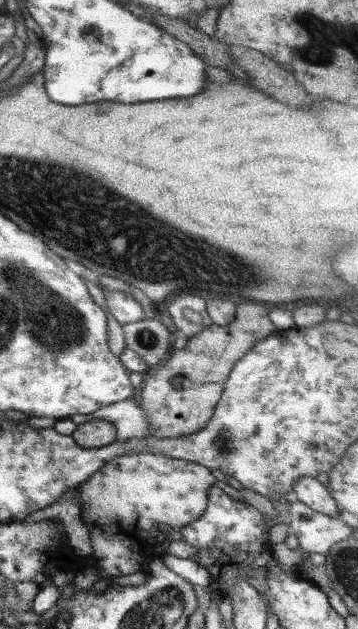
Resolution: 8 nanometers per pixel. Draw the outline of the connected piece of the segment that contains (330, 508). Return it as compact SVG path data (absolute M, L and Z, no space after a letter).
M302 475L296 477L291 485L291 489L294 492L294 500L302 502L308 508L320 514L338 517L340 508L328 494L325 486L316 477Z

